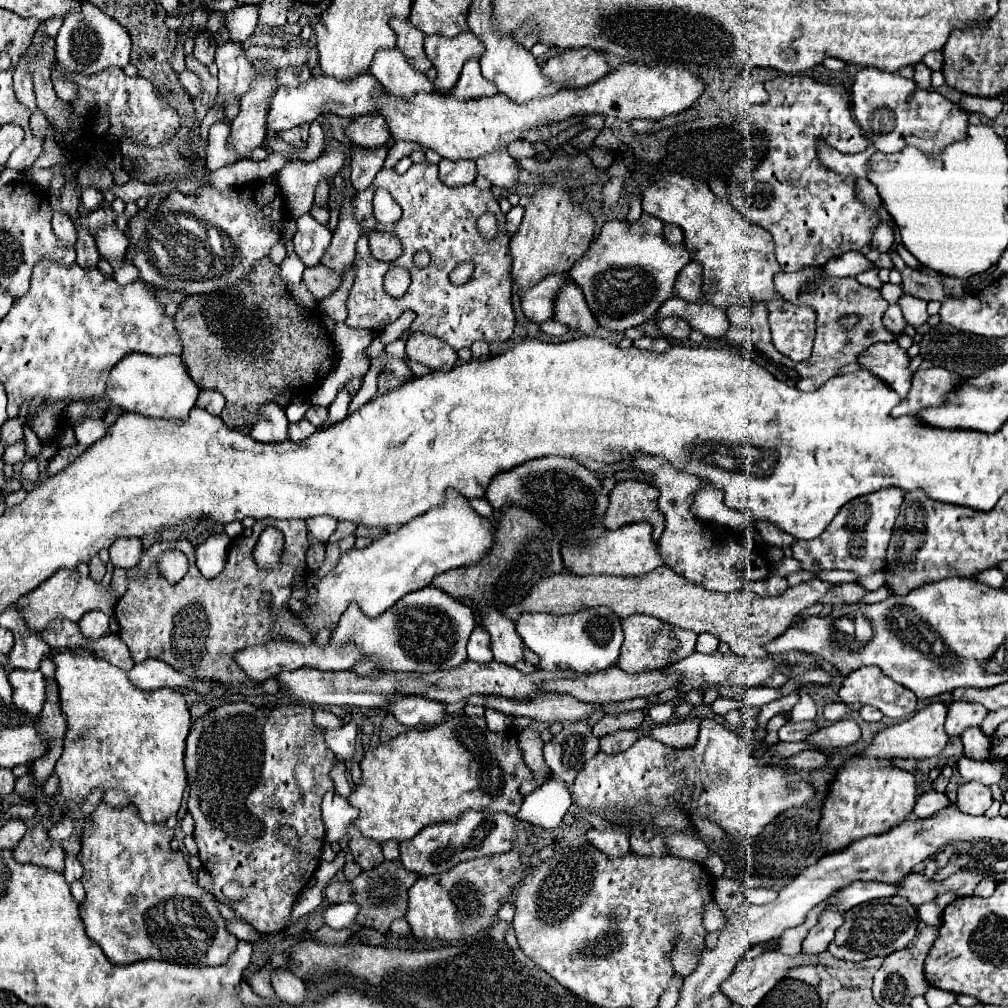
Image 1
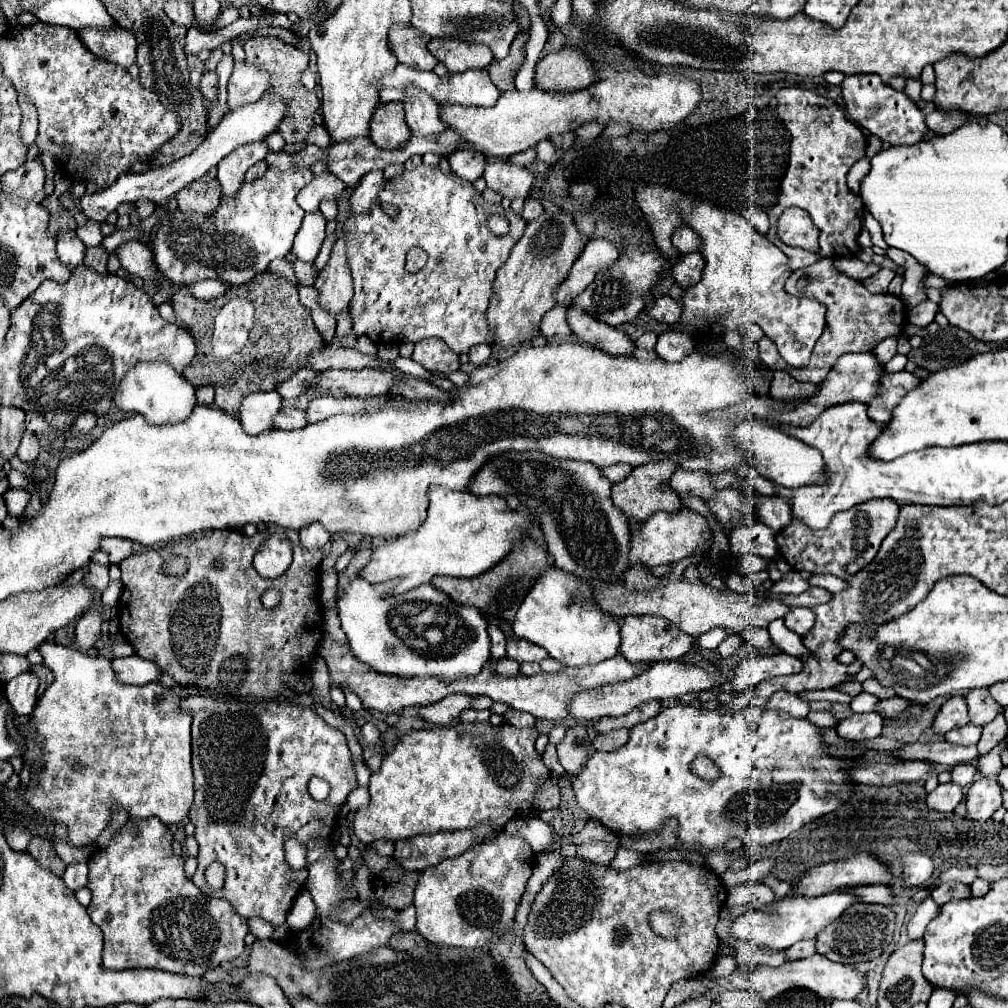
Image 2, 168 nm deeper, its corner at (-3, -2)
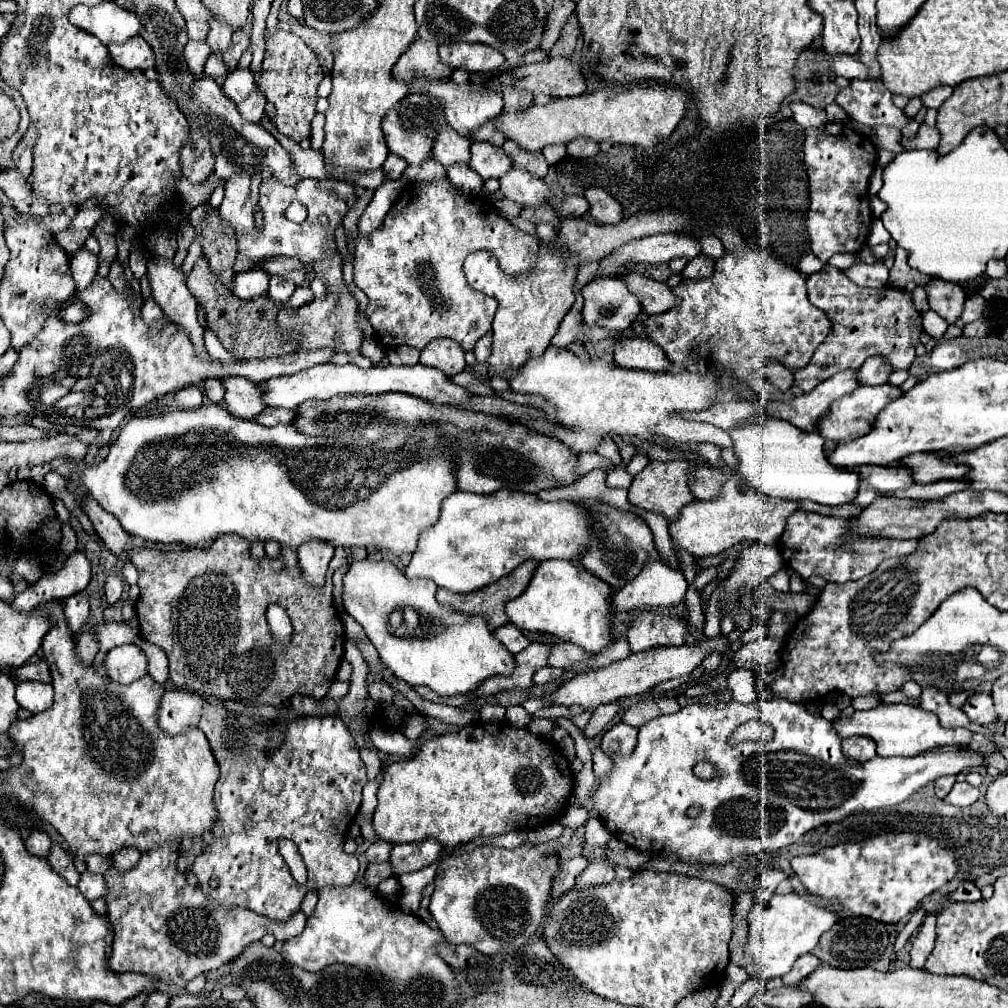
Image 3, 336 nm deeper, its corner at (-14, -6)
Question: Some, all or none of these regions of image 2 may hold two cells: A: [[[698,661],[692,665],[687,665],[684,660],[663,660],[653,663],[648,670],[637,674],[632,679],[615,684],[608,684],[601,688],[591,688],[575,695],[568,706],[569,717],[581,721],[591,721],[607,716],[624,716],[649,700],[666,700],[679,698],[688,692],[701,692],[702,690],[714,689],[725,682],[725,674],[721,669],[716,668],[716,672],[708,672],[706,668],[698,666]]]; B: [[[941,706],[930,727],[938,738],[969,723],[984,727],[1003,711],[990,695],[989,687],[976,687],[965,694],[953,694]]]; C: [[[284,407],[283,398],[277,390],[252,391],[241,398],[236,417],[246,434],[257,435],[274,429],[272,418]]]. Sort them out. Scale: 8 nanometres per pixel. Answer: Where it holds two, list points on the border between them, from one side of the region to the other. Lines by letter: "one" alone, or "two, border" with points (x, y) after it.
A: one
B: two, border (965, 694), (967, 715), (970, 722)
C: one

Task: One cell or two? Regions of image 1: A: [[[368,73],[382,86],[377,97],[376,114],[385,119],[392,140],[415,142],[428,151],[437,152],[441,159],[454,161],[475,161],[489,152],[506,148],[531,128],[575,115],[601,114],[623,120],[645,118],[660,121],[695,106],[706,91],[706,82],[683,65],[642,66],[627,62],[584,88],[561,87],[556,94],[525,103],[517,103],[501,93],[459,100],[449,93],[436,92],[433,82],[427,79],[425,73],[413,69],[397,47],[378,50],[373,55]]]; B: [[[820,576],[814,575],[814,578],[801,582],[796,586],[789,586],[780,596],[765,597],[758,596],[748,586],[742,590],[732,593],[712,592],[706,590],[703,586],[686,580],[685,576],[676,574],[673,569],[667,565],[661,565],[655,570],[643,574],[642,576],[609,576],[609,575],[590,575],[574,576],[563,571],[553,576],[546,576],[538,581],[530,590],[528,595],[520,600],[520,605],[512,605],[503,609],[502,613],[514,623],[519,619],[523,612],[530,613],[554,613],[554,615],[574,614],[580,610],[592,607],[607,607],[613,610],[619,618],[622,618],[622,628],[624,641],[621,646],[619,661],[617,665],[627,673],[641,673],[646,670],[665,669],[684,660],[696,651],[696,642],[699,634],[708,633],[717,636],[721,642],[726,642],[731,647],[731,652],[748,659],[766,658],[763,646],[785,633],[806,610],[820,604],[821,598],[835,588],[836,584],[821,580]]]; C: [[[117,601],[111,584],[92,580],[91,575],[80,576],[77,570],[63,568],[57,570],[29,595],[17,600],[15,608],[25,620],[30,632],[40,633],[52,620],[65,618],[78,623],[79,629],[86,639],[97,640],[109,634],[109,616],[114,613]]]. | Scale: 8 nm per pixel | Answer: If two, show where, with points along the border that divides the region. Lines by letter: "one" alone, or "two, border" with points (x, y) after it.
A: two, border (382, 89), (384, 88), (399, 98), (410, 98), (415, 93), (421, 91), (435, 91)
B: two, border (622, 619), (632, 613), (643, 613), (698, 634)
C: two, border (108, 616), (102, 611), (92, 609), (78, 623)

